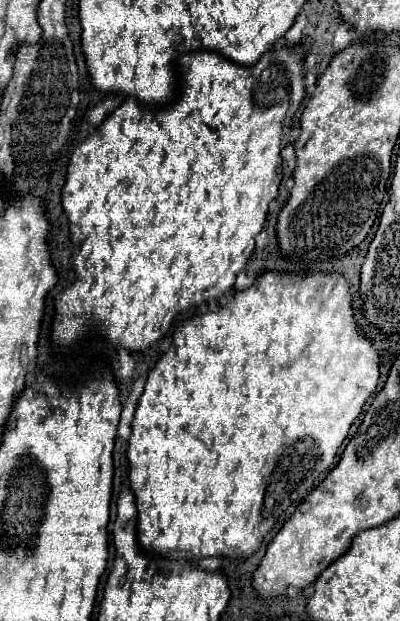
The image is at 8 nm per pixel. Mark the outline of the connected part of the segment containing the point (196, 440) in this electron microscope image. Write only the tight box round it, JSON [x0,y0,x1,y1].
[129,271,379,559]

